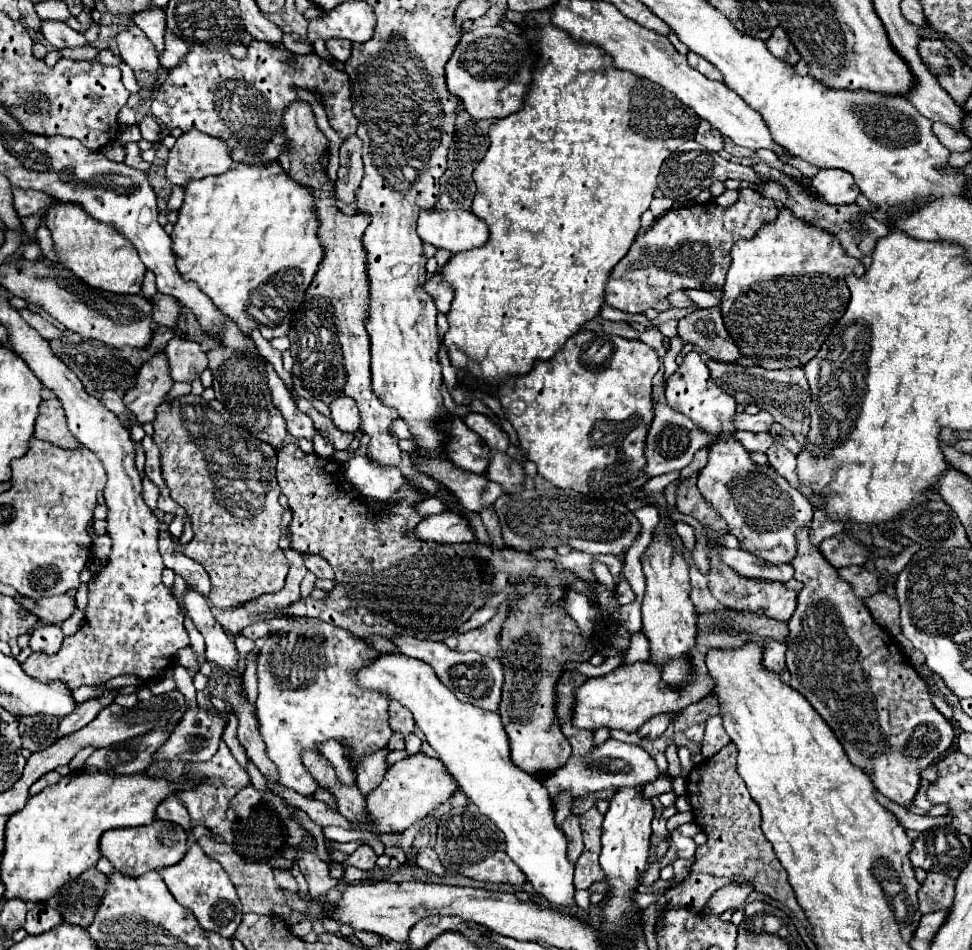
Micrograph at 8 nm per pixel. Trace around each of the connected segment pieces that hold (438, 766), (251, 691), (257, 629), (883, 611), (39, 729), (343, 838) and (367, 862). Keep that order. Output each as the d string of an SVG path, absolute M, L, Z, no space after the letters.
M416 753L412 757L406 757L398 763L394 763L386 775L384 781L366 797L368 813L374 817L378 831L406 831L410 825L418 823L426 815L430 815L434 809L438 809L442 803L454 797L458 791L456 779L446 771L440 759L428 757L426 753Z
M254 654L247 657L243 681L246 695L254 707L256 707L255 701L258 696L258 682L256 675L256 663L254 661Z
M254 623L254 625L248 625L240 632L241 635L246 637L252 637L252 639L258 639L258 637L264 637L270 633L270 627L264 625L264 623Z
M874 593L864 599L864 605L872 613L874 621L884 627L890 635L900 633L900 605L886 593Z
M22 717L20 719L22 745L32 753L54 745L58 739L56 731L58 731L56 717Z
M328 826L322 828L322 832L327 839L340 843L347 843L364 838L372 838L377 840L379 837L377 834L371 833L369 831L347 830L339 826Z
M360 845L360 847L348 857L346 865L354 865L354 867L366 871L366 869L372 869L372 867L376 865L376 859L378 859L378 855L374 853L374 849L372 849L370 845Z

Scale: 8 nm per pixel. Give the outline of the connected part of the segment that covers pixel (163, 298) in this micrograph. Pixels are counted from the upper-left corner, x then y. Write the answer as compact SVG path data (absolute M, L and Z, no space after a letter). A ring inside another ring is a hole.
M158 293L152 297L152 303L154 303L154 321L160 325L178 329L178 321L180 321L180 313L182 313L180 301L176 301L170 295Z

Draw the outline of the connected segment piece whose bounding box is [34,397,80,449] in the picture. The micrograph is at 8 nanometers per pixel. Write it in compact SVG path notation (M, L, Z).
M56 397L42 401L40 415L36 419L36 439L48 441L52 445L64 447L64 449L78 449L78 439L70 433L64 417L64 409Z

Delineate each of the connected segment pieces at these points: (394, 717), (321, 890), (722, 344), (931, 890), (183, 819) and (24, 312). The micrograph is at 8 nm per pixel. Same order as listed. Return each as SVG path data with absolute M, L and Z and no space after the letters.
M392 701L388 713L390 713L388 723L390 723L390 729L392 729L392 731L402 733L404 737L408 737L408 735L414 733L414 727L416 727L416 725L414 725L414 719L410 717L410 711L408 711L406 707L398 705L398 701Z
M308 835L304 843L310 845L310 851L306 851L306 853L300 857L300 861L298 861L298 863L300 863L300 871L304 873L304 877L306 877L306 881L308 881L310 897L312 897L312 899L318 899L318 897L322 897L324 893L328 893L330 887L336 887L338 881L328 875L328 863L322 861L322 859L314 853L316 843L314 843L312 835Z
M720 307L696 309L694 313L678 321L678 335L684 343L692 343L700 353L706 353L710 359L732 363L740 359L738 347L730 341L726 333Z
M928 871L924 883L920 885L920 891L918 891L920 913L928 915L934 911L950 909L950 901L954 899L954 893L956 893L956 885L954 885L952 877L948 877L946 873Z
M174 795L166 797L166 799L158 805L158 809L156 809L156 819L164 819L164 821L170 821L170 823L176 823L176 825L180 825L180 827L186 829L186 831L190 831L190 825L192 825L190 815L188 815L188 809L186 809Z
M20 309L22 319L26 319L26 323L30 323L30 327L34 327L44 339L58 339L64 335L64 331L60 331L58 327L54 327L50 321L42 319L38 313L32 313L28 309Z

